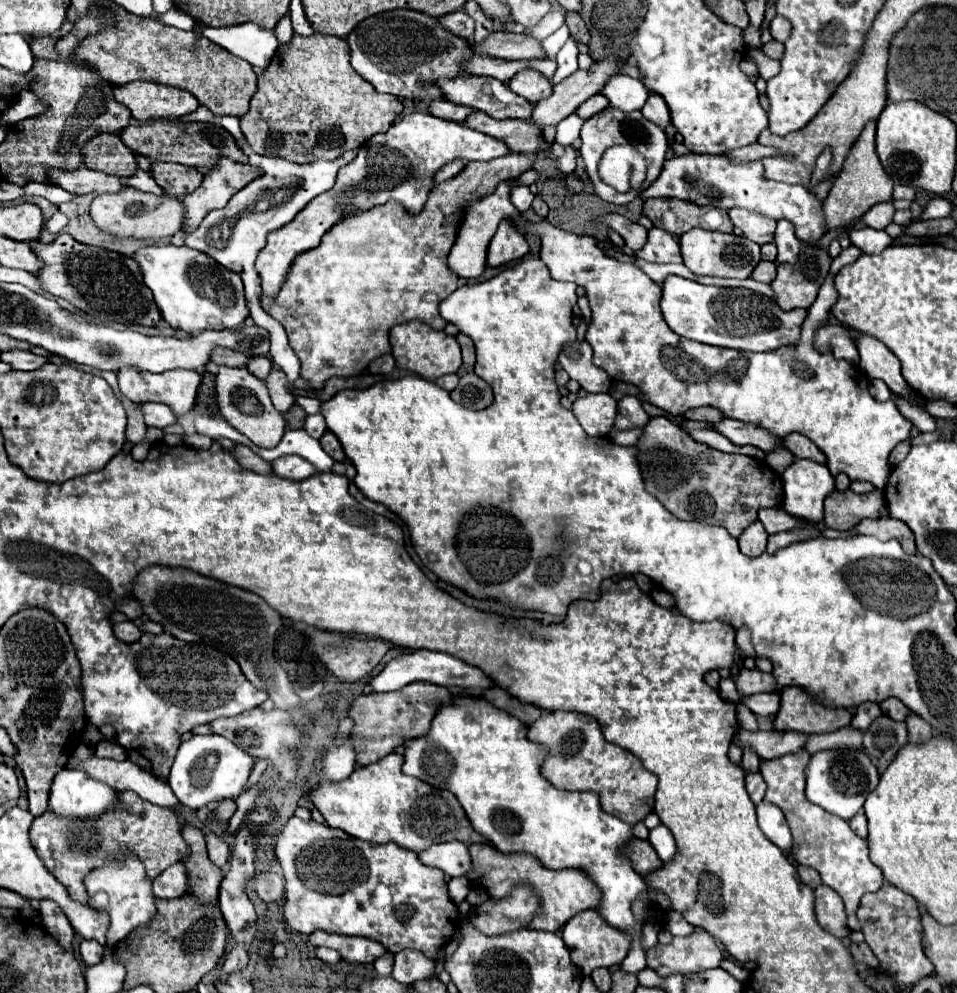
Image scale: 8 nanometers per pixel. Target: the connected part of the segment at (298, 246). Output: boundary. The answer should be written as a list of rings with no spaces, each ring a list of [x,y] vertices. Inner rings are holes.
[[[409,114],[401,122],[393,124],[387,132],[375,134],[361,148],[357,158],[343,166],[337,174],[335,186],[317,198],[313,198],[291,224],[271,232],[267,236],[265,248],[255,260],[255,270],[261,278],[263,296],[275,298],[281,290],[295,256],[319,246],[325,232],[329,232],[339,220],[347,216],[357,216],[361,210],[371,210],[379,204],[395,200],[413,216],[419,214],[427,202],[429,192],[435,188],[435,174],[453,160],[493,160],[505,156],[509,150],[501,140],[495,140],[483,132],[465,128],[459,122],[449,122],[435,118],[431,114]],[[409,172],[409,176],[405,174]]]

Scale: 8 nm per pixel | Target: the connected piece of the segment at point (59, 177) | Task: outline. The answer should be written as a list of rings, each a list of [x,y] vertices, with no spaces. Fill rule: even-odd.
[[[85,166],[77,170],[59,170],[51,168],[49,172],[49,182],[61,186],[63,190],[71,194],[91,194],[91,192],[119,192],[123,184],[119,182],[117,176],[109,176],[105,172],[97,170],[87,170]]]

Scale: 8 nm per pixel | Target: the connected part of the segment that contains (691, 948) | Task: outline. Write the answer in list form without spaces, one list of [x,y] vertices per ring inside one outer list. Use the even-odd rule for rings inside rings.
[[[695,928],[691,936],[675,936],[671,944],[655,944],[647,950],[647,968],[659,976],[671,974],[695,974],[699,970],[711,970],[721,966],[723,952],[715,944],[715,938],[701,928]]]

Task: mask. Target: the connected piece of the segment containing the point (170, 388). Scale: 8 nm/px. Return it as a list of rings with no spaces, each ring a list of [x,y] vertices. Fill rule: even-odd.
[[[121,368],[117,372],[117,382],[119,382],[119,390],[121,394],[131,400],[133,404],[145,404],[145,402],[163,402],[167,404],[177,418],[181,418],[183,414],[187,414],[195,402],[197,396],[197,388],[201,382],[201,374],[195,370],[185,370],[185,368],[177,368],[177,370],[167,370],[161,374],[153,374],[153,372],[141,372],[135,368]]]

